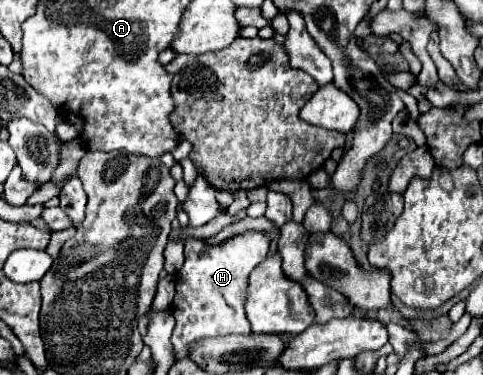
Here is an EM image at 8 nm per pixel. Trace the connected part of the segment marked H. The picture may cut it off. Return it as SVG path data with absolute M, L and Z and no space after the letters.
M243 233L215 247L205 247L201 239L185 241L185 263L175 275L177 297L173 301L177 325L171 341L177 359L187 357L193 341L229 333L251 333L243 311L243 287L247 287L247 275L267 257L267 251L269 239L259 233Z

